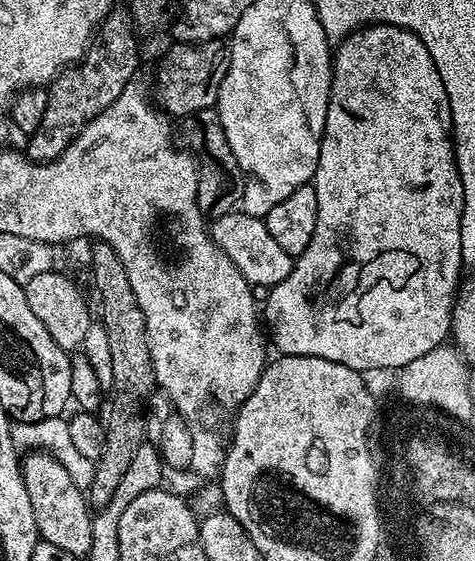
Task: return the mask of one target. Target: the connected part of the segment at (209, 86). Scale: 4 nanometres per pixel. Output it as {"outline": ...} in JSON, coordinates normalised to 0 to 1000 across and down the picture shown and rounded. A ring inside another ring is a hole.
{"outline":[[[457,71],[371,78],[364,84],[364,89],[347,100],[345,119],[328,139],[326,187],[371,214],[385,214],[398,203],[448,194],[459,178],[459,157],[476,135],[480,119],[478,80]]]}

